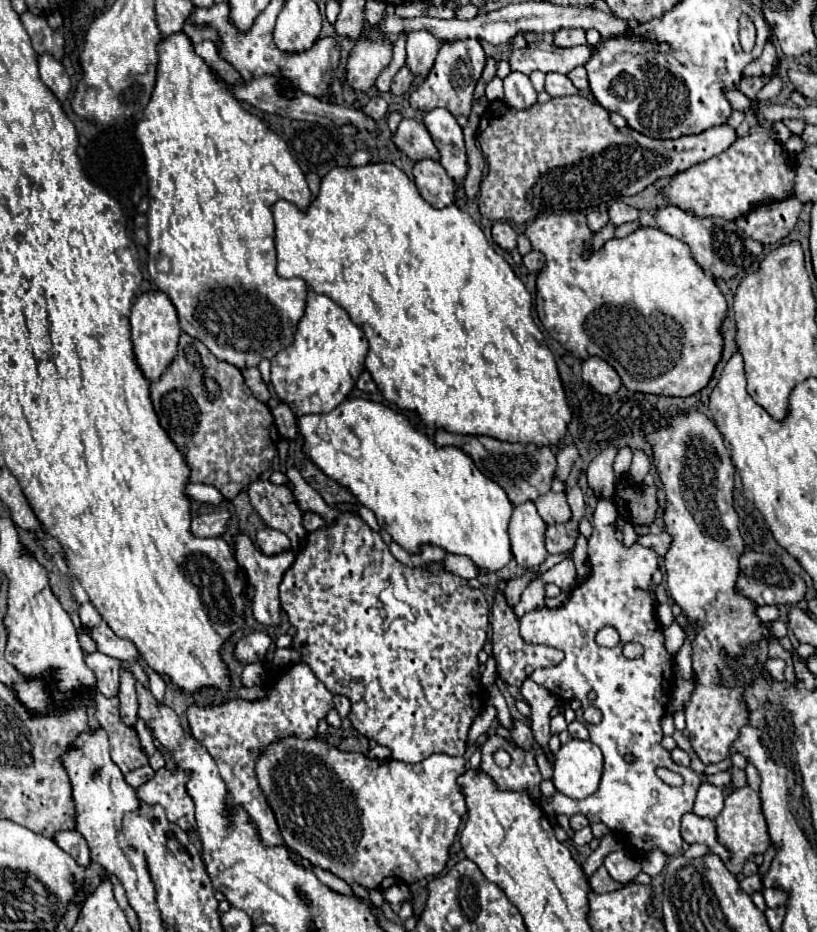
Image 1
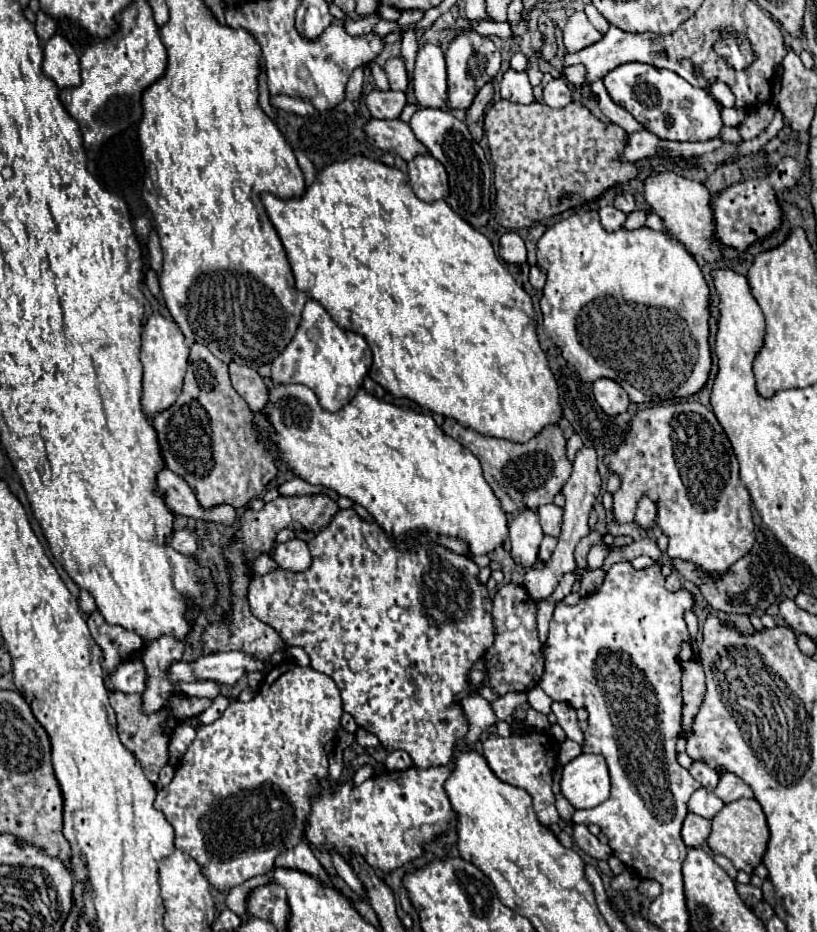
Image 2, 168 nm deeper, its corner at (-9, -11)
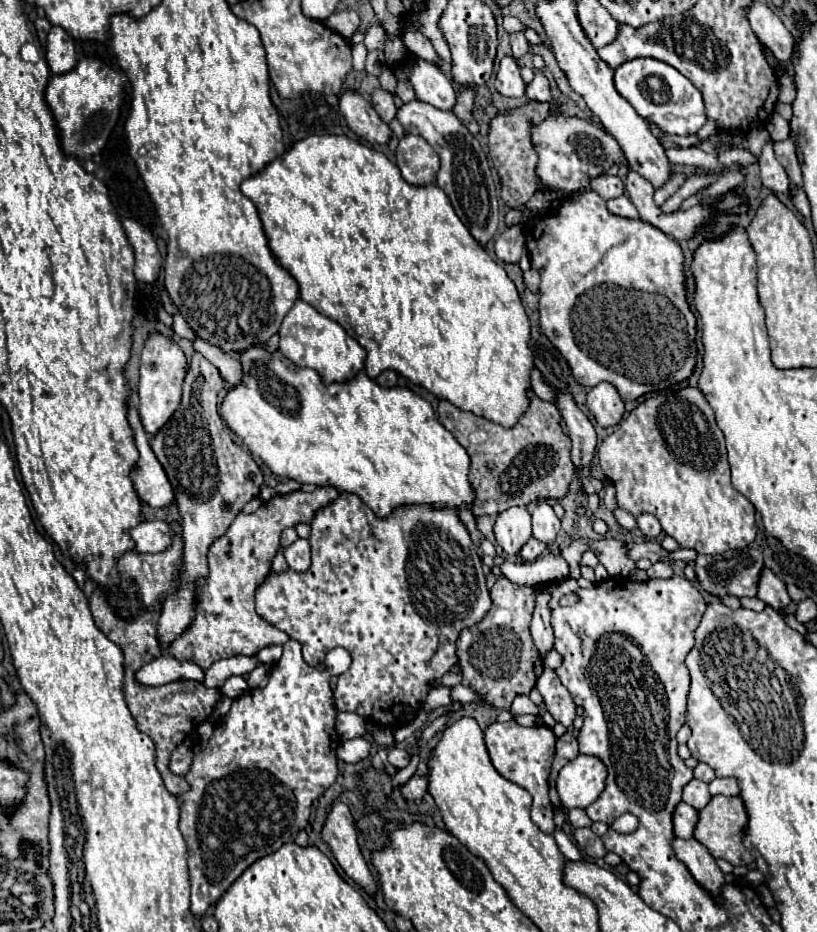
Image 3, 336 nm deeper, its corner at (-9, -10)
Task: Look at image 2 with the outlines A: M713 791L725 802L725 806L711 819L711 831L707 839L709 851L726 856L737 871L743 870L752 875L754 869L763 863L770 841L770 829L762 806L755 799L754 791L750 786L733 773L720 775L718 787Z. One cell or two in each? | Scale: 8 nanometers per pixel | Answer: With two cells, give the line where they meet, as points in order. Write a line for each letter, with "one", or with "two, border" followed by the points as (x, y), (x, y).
A: two, border (754, 799), (740, 797), (725, 804)

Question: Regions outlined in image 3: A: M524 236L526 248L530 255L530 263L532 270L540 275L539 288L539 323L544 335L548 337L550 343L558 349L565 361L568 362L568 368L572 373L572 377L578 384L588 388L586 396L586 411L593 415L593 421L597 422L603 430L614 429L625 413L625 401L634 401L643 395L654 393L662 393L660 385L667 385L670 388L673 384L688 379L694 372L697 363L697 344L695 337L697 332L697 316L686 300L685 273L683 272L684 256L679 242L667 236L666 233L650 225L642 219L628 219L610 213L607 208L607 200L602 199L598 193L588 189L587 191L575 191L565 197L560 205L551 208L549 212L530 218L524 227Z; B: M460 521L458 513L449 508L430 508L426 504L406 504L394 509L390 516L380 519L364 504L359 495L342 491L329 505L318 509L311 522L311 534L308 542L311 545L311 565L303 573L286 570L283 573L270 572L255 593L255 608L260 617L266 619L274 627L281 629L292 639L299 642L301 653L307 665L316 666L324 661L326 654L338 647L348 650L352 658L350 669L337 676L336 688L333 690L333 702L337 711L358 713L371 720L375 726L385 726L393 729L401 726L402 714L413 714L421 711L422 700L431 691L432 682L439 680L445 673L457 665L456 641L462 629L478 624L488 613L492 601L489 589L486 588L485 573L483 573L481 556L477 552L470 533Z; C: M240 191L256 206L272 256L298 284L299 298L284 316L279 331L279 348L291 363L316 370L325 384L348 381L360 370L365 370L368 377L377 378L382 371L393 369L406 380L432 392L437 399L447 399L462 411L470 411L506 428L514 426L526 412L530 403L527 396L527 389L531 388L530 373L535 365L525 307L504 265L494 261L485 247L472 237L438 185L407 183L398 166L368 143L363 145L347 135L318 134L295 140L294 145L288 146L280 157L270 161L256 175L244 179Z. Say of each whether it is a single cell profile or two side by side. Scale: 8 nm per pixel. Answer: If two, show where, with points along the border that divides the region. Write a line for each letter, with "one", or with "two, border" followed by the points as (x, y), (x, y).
A: two, border (588, 389), (600, 381), (609, 382), (617, 390), (624, 402)
B: one
C: two, border (298, 298), (311, 304), (321, 314), (335, 320), (363, 348), (365, 351), (364, 369)

